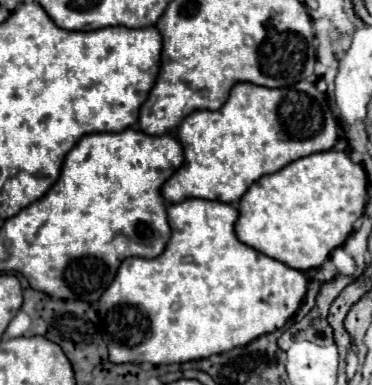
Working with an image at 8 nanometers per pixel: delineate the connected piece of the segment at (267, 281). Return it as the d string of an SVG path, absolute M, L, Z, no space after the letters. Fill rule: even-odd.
M190 198L190 200L184 200L180 204L170 204L168 206L168 222L170 222L170 228L174 232L174 236L170 238L166 250L158 256L158 258L152 258L152 260L146 260L146 258L128 258L122 262L114 282L108 286L108 290L102 294L100 298L100 326L102 326L102 338L104 342L108 344L108 354L110 354L110 360L114 364L142 364L142 362L150 362L150 364L174 364L174 362L188 362L188 360L200 360L200 358L208 358L212 354L220 354L220 352L226 352L226 350L232 350L236 346L244 346L244 344L250 344L252 340L268 334L268 332L274 332L276 328L282 328L298 310L302 298L306 296L306 286L308 286L308 280L306 276L300 272L300 270L294 270L290 266L286 266L284 262L280 260L274 260L246 244L242 244L236 236L236 230L234 230L234 224L238 220L238 210L230 204L224 204L224 202L212 202L212 200L200 200L200 198Z

